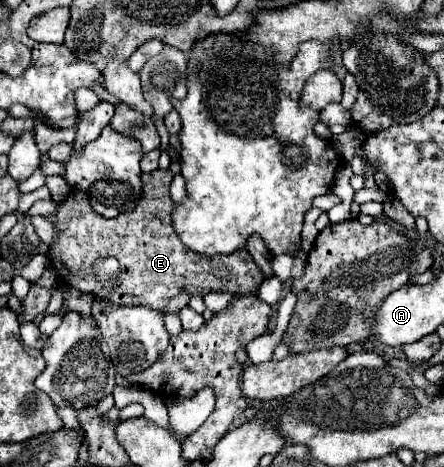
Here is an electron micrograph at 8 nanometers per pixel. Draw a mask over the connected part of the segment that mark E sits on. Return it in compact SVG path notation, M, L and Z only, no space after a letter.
M157 169L149 175L143 173L141 201L129 213L121 213L113 219L99 217L89 207L85 193L73 189L67 199L59 203L57 215L45 217L55 227L55 237L49 247L47 259L61 283L81 293L103 293L99 283L93 279L91 265L97 257L115 257L121 265L121 285L117 289L117 293L121 295L107 297L115 305L145 305L163 315L177 315L189 305L191 295L203 297L209 291L227 291L243 297L257 295L257 289L265 277L247 251L205 259L181 243L171 227L171 181L173 173L165 169Z

